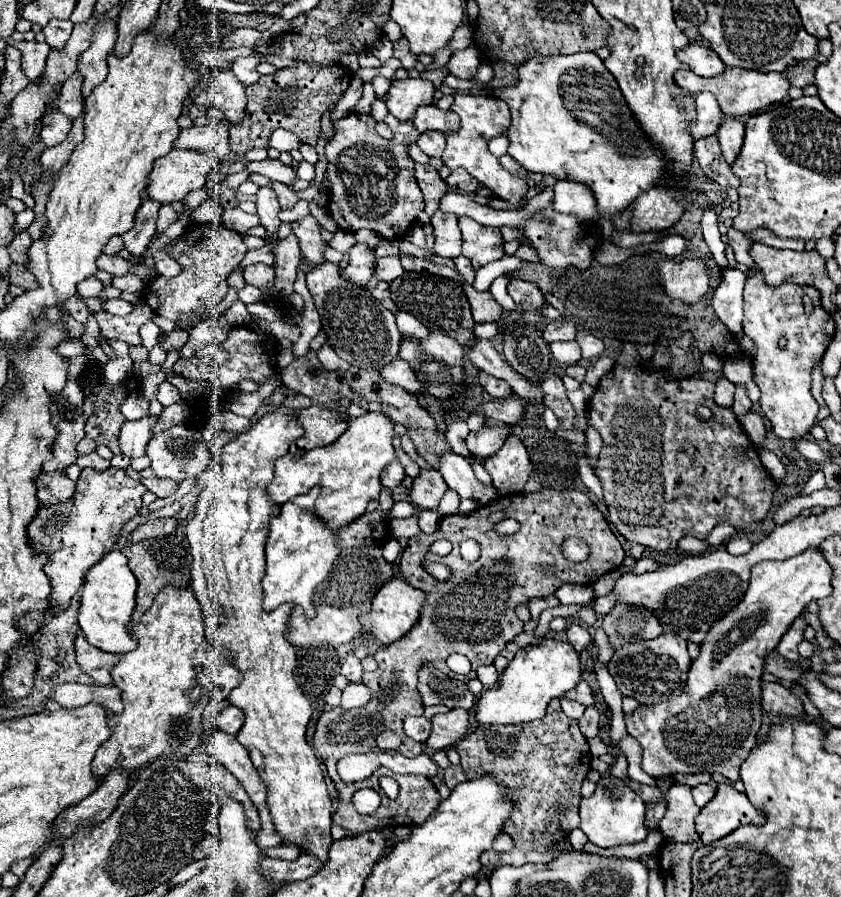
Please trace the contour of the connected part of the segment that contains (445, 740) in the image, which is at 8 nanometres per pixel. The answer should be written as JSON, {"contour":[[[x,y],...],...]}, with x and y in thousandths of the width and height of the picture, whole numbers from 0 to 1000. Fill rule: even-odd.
{"contour":[[[540,789],[530,796],[518,796],[514,800],[514,816],[507,832],[518,836],[530,836],[540,832],[556,814],[556,794],[552,789]]]}

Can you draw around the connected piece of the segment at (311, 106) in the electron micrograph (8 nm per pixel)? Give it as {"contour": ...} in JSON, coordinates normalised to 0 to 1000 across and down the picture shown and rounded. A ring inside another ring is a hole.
{"contour":[[[359,67],[359,71],[347,71],[347,76],[333,76],[333,78],[328,78],[321,85],[309,85],[309,89],[304,94],[300,94],[300,96],[293,98],[295,118],[293,118],[288,138],[276,138],[273,140],[273,163],[276,163],[276,167],[283,169],[283,172],[290,172],[297,165],[319,165],[321,149],[328,143],[345,145],[345,147],[350,147],[357,154],[357,158],[376,163],[376,158],[380,154],[380,147],[383,147],[380,145],[380,132],[383,132],[385,123],[390,123],[390,118],[395,116],[395,111],[400,114],[414,100],[416,89],[419,89],[419,80],[411,78],[404,71],[383,76],[378,71],[364,71],[361,67]]]}

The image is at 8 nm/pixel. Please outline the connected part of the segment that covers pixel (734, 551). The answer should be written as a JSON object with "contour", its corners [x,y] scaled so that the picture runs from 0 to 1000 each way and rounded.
{"contour":[[[875,595],[863,604],[863,613],[873,620],[888,618],[892,611],[894,611],[894,604],[887,598]]]}

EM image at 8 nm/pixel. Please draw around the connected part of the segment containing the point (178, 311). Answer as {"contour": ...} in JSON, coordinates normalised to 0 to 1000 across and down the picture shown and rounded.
{"contour":[[[264,247],[252,250],[226,250],[221,259],[205,272],[195,276],[195,281],[209,290],[216,297],[216,303],[207,310],[183,310],[171,321],[171,334],[174,339],[190,352],[209,359],[216,350],[238,350],[247,352],[250,346],[254,346],[264,332],[269,330],[271,305],[285,294],[290,288],[288,276],[293,276],[288,263],[273,254],[269,254]]]}

